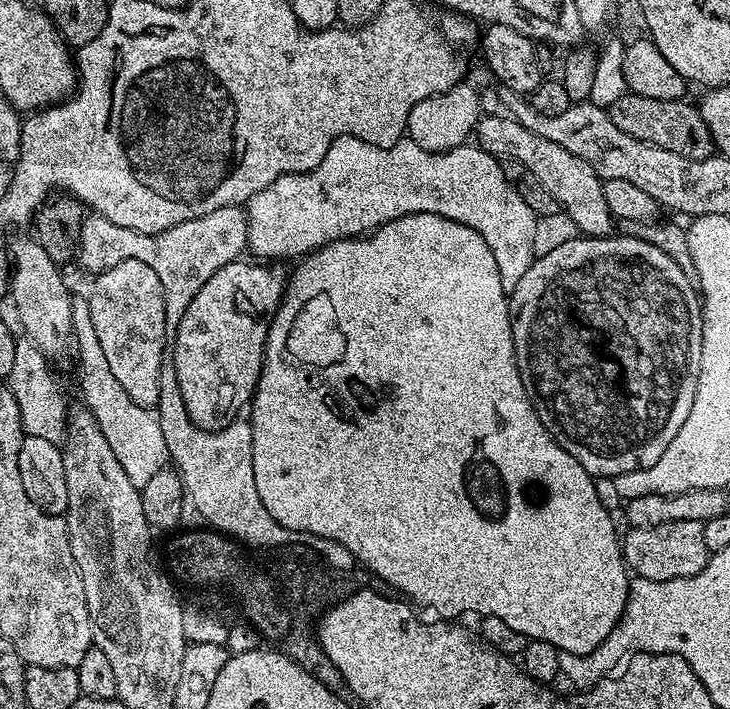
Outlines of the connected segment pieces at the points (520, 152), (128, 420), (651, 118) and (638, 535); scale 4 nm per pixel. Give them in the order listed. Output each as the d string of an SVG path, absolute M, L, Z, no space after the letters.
M481 115L474 133L475 143L501 161L520 163L525 173L533 175L542 186L546 186L546 190L550 190L550 194L554 194L563 212L574 218L577 229L584 236L613 235L614 217L610 206L606 204L604 181L592 169L590 162L582 162L578 154L570 154L570 150L558 146L558 142L550 142L550 138L534 134L534 130L526 130L526 126L513 120L511 115L503 115Z
M76 298L72 301L72 334L75 351L80 351L80 392L84 395L83 403L98 422L102 434L106 434L106 442L110 442L110 450L114 450L122 470L130 474L130 482L142 489L170 460L166 438L162 438L159 415L153 409L130 402L130 394L118 386L118 378L114 378L106 363L106 354L98 343L98 334L94 334L94 322L90 322L87 299Z
M627 91L618 102L607 108L608 117L630 138L638 138L650 146L670 150L670 154L682 154L682 158L704 160L713 155L712 135L695 103L688 104L687 99L663 100L662 98L642 98L642 94Z
M704 521L662 522L660 526L629 527L622 536L624 562L639 579L673 580L690 578L708 565Z

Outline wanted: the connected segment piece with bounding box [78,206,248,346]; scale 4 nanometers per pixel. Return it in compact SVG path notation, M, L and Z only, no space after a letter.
M226 206L222 210L202 214L202 218L190 218L190 222L178 222L178 226L170 226L170 230L153 236L126 230L126 226L114 226L114 222L102 215L88 214L80 226L78 264L91 274L99 274L110 266L118 266L118 262L146 262L146 266L158 274L158 282L162 282L166 302L164 343L170 346L176 340L178 322L182 322L186 306L194 302L194 294L198 294L198 290L202 290L202 286L206 286L209 278L218 274L222 266L241 259L247 248L248 213L240 206Z

